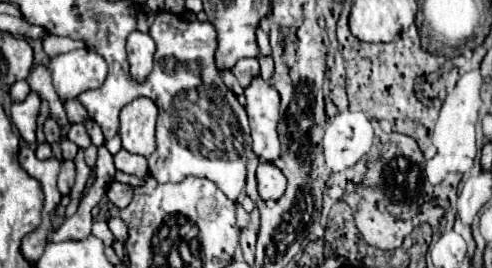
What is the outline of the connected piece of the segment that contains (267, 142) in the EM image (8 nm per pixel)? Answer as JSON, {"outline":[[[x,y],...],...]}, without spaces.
{"outline":[[[255,77],[245,89],[247,115],[253,137],[253,153],[259,161],[273,163],[281,155],[277,121],[279,121],[279,93],[261,77]]]}

